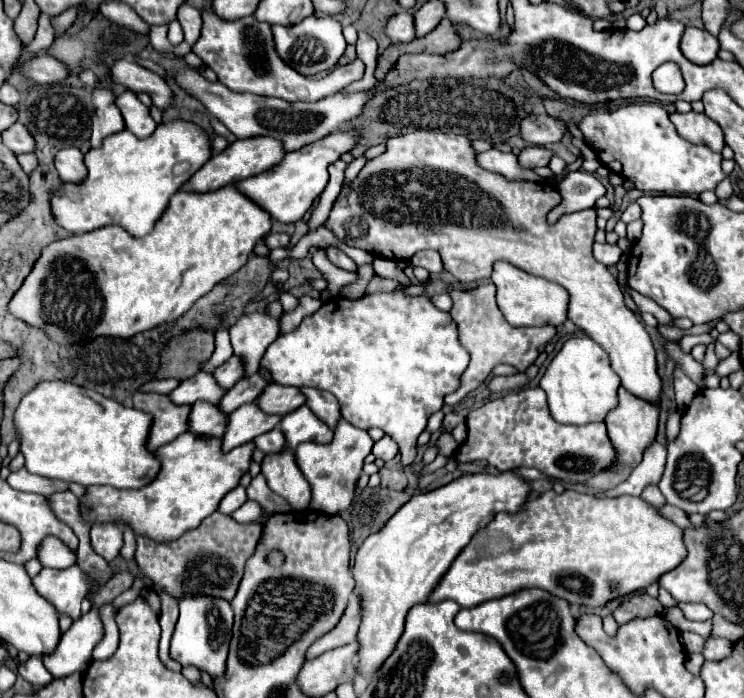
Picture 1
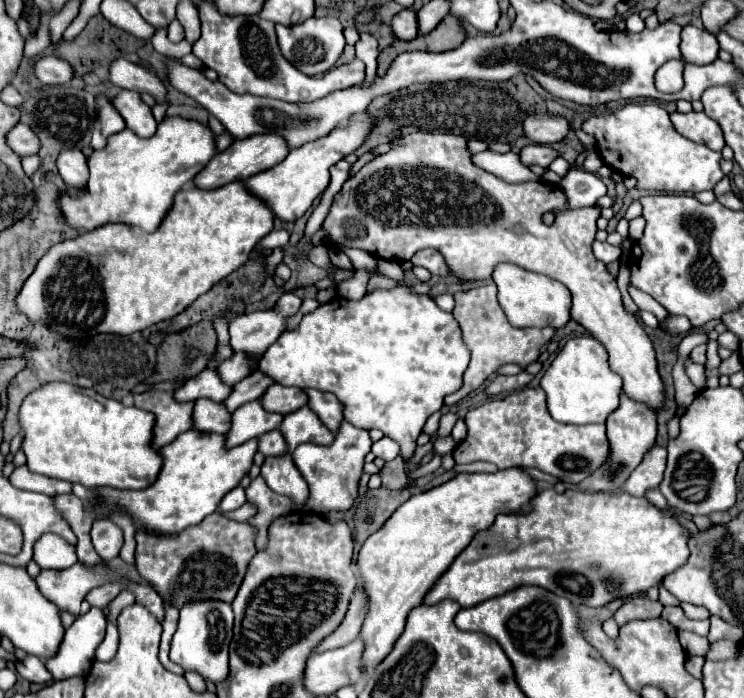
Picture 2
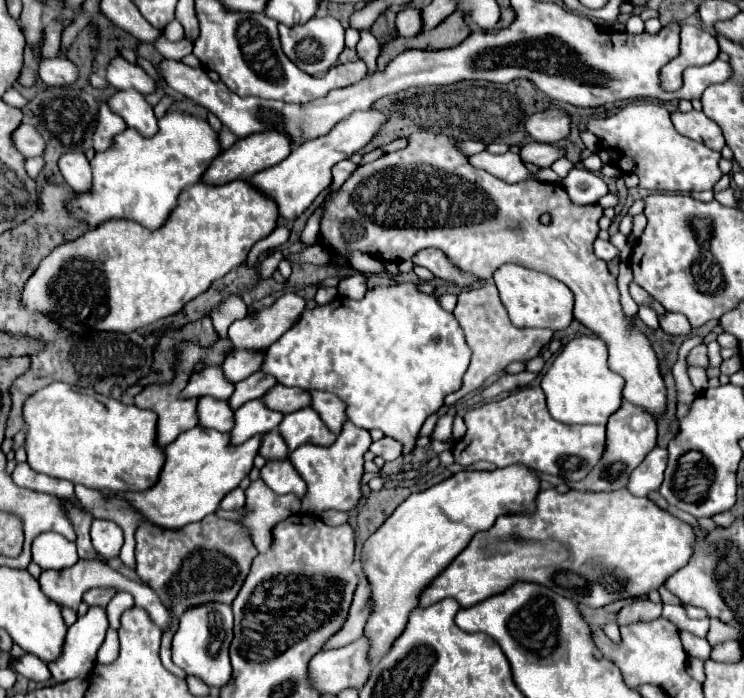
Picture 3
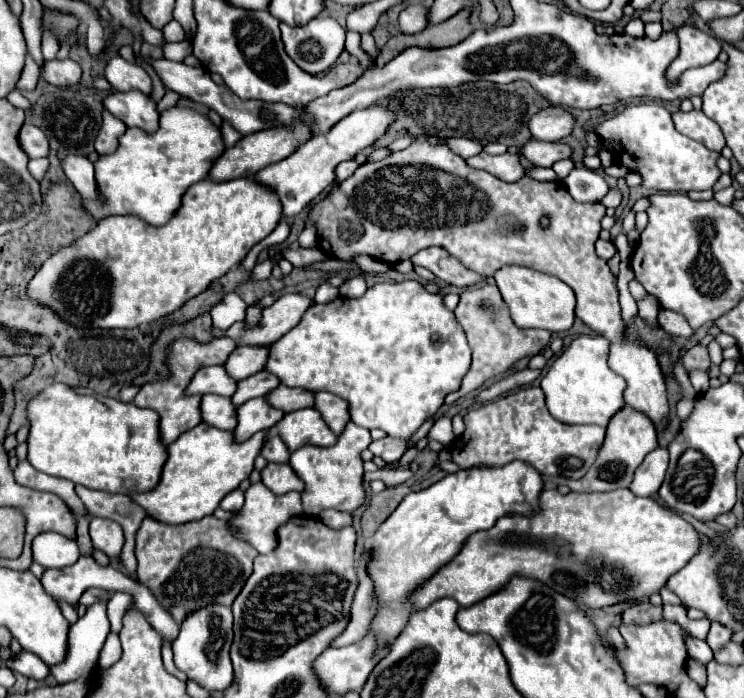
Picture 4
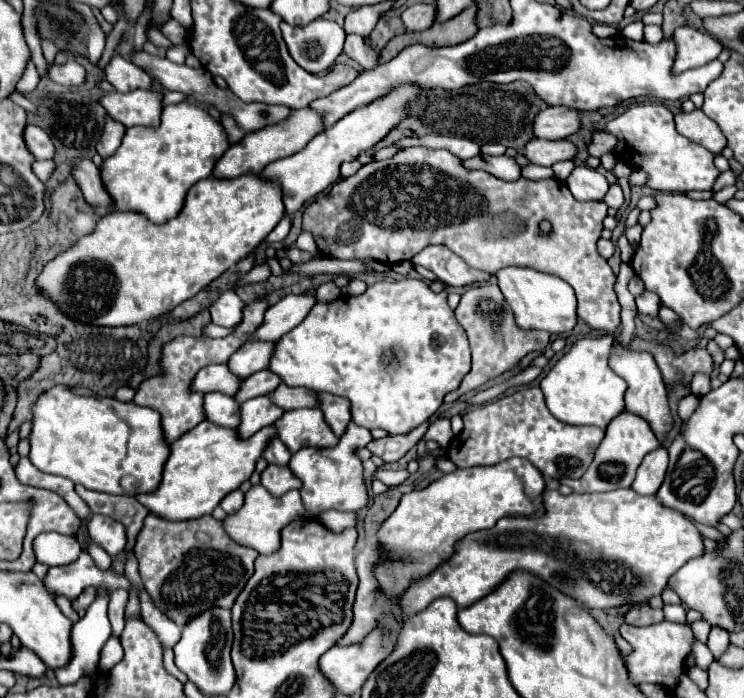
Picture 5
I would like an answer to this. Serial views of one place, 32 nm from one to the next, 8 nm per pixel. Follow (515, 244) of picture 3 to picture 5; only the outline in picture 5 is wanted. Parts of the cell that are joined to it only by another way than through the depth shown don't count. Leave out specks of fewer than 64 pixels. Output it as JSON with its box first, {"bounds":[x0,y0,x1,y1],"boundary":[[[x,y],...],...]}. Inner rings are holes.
{"bounds":[302,146,672,442],"boundary":[[[416,146],[416,148],[406,148],[402,152],[398,152],[394,158],[390,160],[382,160],[382,162],[372,162],[372,164],[366,164],[362,166],[354,176],[348,176],[348,178],[342,178],[338,180],[328,194],[324,196],[318,196],[312,204],[306,206],[304,210],[304,216],[302,216],[302,230],[304,232],[310,232],[320,248],[320,252],[324,256],[332,254],[332,258],[340,258],[340,260],[354,260],[354,258],[366,258],[366,260],[376,260],[376,262],[382,262],[382,264],[396,264],[396,262],[402,262],[402,260],[412,260],[412,256],[416,256],[420,250],[424,250],[424,246],[430,246],[430,244],[444,244],[448,246],[452,252],[456,252],[464,262],[468,262],[472,268],[478,268],[478,270],[484,270],[484,272],[498,272],[500,268],[506,268],[506,266],[522,266],[522,268],[534,268],[538,272],[544,272],[544,274],[554,274],[554,276],[560,276],[562,280],[566,280],[574,292],[576,292],[576,298],[578,298],[578,318],[582,318],[584,322],[588,322],[594,330],[604,330],[608,336],[616,336],[618,332],[618,326],[620,326],[620,304],[618,304],[618,298],[616,298],[616,292],[614,292],[614,282],[616,282],[616,276],[612,272],[612,268],[608,266],[608,262],[598,254],[596,250],[596,242],[600,238],[600,232],[602,232],[602,220],[606,218],[608,214],[608,206],[602,202],[602,200],[596,200],[596,202],[580,202],[572,196],[572,192],[568,192],[568,186],[558,178],[546,178],[546,180],[526,180],[526,178],[518,178],[516,182],[504,182],[484,170],[466,170],[462,166],[462,160],[456,158],[452,152],[448,150],[428,150],[428,148],[422,148],[422,146]],[[542,220],[548,220],[554,228],[554,232],[550,236],[540,236],[538,234],[538,224]],[[624,346],[624,348],[612,350],[610,368],[620,378],[624,378],[628,384],[628,390],[624,396],[626,398],[626,410],[642,416],[648,422],[648,426],[652,428],[652,432],[656,434],[656,438],[662,442],[672,428],[672,416],[670,416],[670,408],[668,408],[668,400],[666,400],[666,386],[662,382],[662,374],[660,374],[654,358],[648,352],[634,352],[628,346]]]}

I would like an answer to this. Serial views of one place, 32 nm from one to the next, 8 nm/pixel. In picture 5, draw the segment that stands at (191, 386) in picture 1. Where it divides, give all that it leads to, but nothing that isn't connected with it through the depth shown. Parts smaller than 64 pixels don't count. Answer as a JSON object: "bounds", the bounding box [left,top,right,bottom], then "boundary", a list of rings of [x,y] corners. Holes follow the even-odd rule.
{"bounds":[192,364,240,396],"boundary":[[[212,364],[202,368],[192,384],[192,390],[196,392],[224,392],[228,396],[236,394],[236,388],[240,388],[240,380],[230,368],[228,364]]]}

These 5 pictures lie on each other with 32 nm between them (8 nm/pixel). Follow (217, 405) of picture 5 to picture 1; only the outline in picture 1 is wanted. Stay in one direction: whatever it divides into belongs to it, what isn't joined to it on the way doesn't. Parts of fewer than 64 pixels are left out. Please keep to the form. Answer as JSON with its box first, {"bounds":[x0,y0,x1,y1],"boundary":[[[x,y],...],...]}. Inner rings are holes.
{"bounds":[190,400,228,436],"boundary":[[[198,400],[190,414],[190,432],[200,436],[222,436],[228,424],[228,416],[220,412],[220,406]]]}

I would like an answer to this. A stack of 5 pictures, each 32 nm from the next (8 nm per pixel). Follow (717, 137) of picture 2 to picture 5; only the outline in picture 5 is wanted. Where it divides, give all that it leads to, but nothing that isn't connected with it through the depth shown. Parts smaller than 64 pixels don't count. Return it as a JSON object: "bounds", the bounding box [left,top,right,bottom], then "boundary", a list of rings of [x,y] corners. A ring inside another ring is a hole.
{"bounds":[676,110,726,154],"boundary":[[[694,110],[688,114],[686,112],[676,114],[676,128],[682,136],[690,138],[692,142],[704,146],[706,150],[714,154],[720,154],[726,146],[724,134],[702,110]]]}

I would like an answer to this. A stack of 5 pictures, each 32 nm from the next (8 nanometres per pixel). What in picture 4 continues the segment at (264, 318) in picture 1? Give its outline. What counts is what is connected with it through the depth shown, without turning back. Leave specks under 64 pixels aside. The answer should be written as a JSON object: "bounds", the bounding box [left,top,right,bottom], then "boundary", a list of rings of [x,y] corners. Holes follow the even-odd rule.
{"bounds":[212,294,314,344],"boundary":[[[284,294],[272,306],[264,308],[260,324],[246,328],[244,322],[232,324],[226,331],[212,326],[214,337],[230,336],[238,344],[274,344],[286,332],[290,332],[304,316],[304,312],[314,304],[312,298],[302,294]]]}

